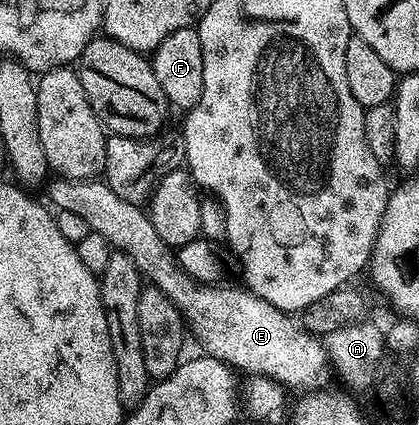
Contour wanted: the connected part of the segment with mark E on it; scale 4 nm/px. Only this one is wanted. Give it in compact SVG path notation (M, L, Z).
M53 177L49 181L50 200L48 199L48 202L57 211L76 213L77 216L83 217L83 221L87 221L92 234L107 237L107 241L114 251L125 251L131 257L131 261L135 261L142 276L149 280L152 286L163 289L163 293L167 293L167 297L171 297L171 301L180 309L181 317L191 330L192 336L194 333L198 341L201 342L200 350L204 354L223 361L229 367L236 368L238 372L246 371L246 376L274 379L276 383L286 389L292 389L292 387L316 388L313 386L324 377L325 367L327 369L325 344L318 336L303 327L290 312L275 309L275 305L271 305L239 287L237 289L221 287L222 285L202 285L193 280L190 275L184 275L177 265L176 254L161 240L159 233L155 233L155 225L151 225L146 208L131 201L123 201L123 197L119 197L119 193L115 193L115 189L111 189L100 178L62 179Z

